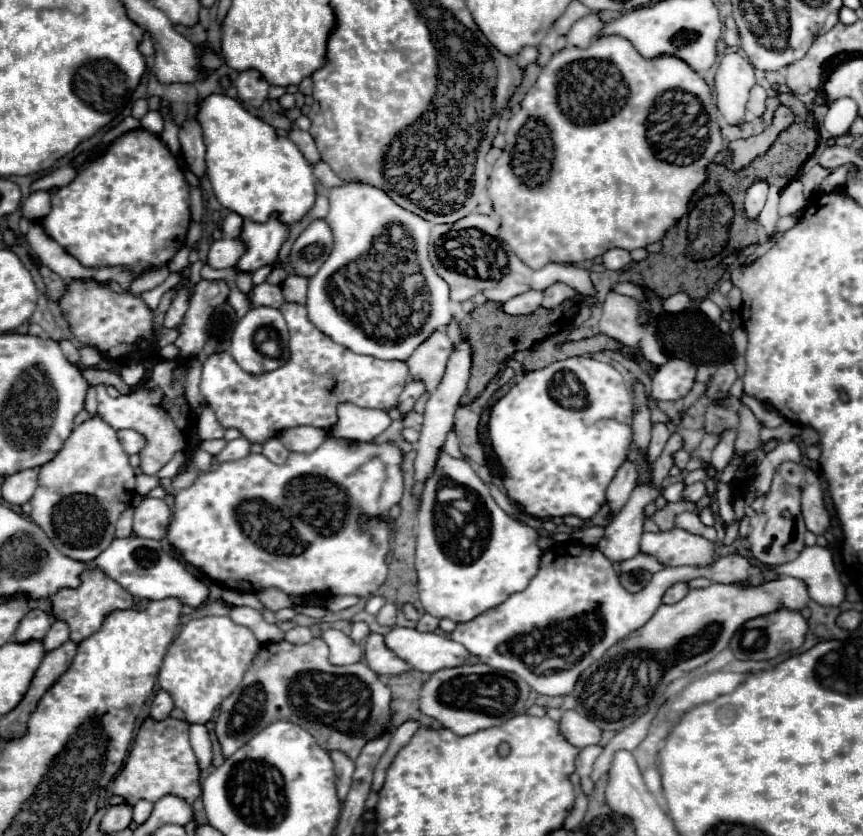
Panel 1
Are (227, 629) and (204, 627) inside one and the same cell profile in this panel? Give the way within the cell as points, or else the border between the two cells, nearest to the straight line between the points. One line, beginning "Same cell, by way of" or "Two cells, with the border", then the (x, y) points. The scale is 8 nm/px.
Same cell, by way of (211, 623)

